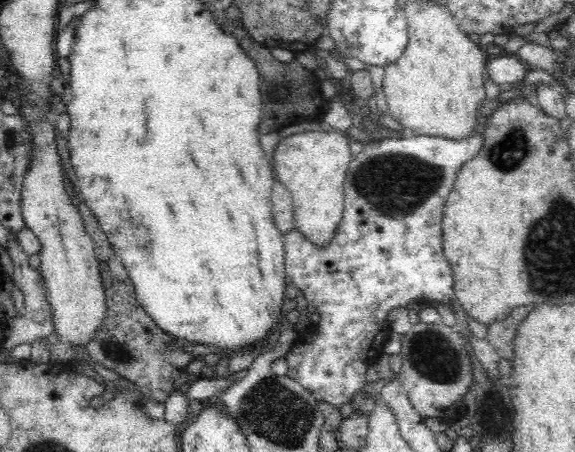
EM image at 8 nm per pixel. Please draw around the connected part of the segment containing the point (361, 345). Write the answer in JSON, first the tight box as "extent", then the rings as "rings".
{"extent":[285,134,484,406],"rings":[[[482,134],[470,135],[460,140],[450,140],[449,138],[435,137],[430,135],[414,135],[412,138],[401,139],[379,139],[372,140],[370,144],[365,144],[363,150],[353,157],[349,164],[347,177],[345,180],[345,207],[343,217],[340,221],[337,233],[334,235],[329,245],[318,249],[298,229],[294,228],[285,234],[285,272],[288,281],[296,286],[298,290],[304,293],[309,307],[314,307],[316,313],[320,315],[320,324],[316,327],[314,336],[308,342],[302,344],[296,343],[292,350],[286,354],[286,360],[289,366],[287,376],[299,382],[306,390],[310,391],[313,397],[323,400],[332,406],[342,406],[346,402],[352,401],[354,392],[365,385],[366,369],[383,354],[383,348],[387,342],[388,322],[384,322],[388,314],[400,306],[407,306],[415,298],[428,298],[434,300],[432,304],[442,304],[449,306],[451,299],[455,298],[453,292],[454,276],[448,259],[443,253],[443,232],[442,232],[442,206],[448,198],[448,194],[452,192],[452,184],[456,180],[458,170],[462,168],[464,162],[472,160],[474,156],[478,156],[478,152],[482,150],[484,137]]]}

